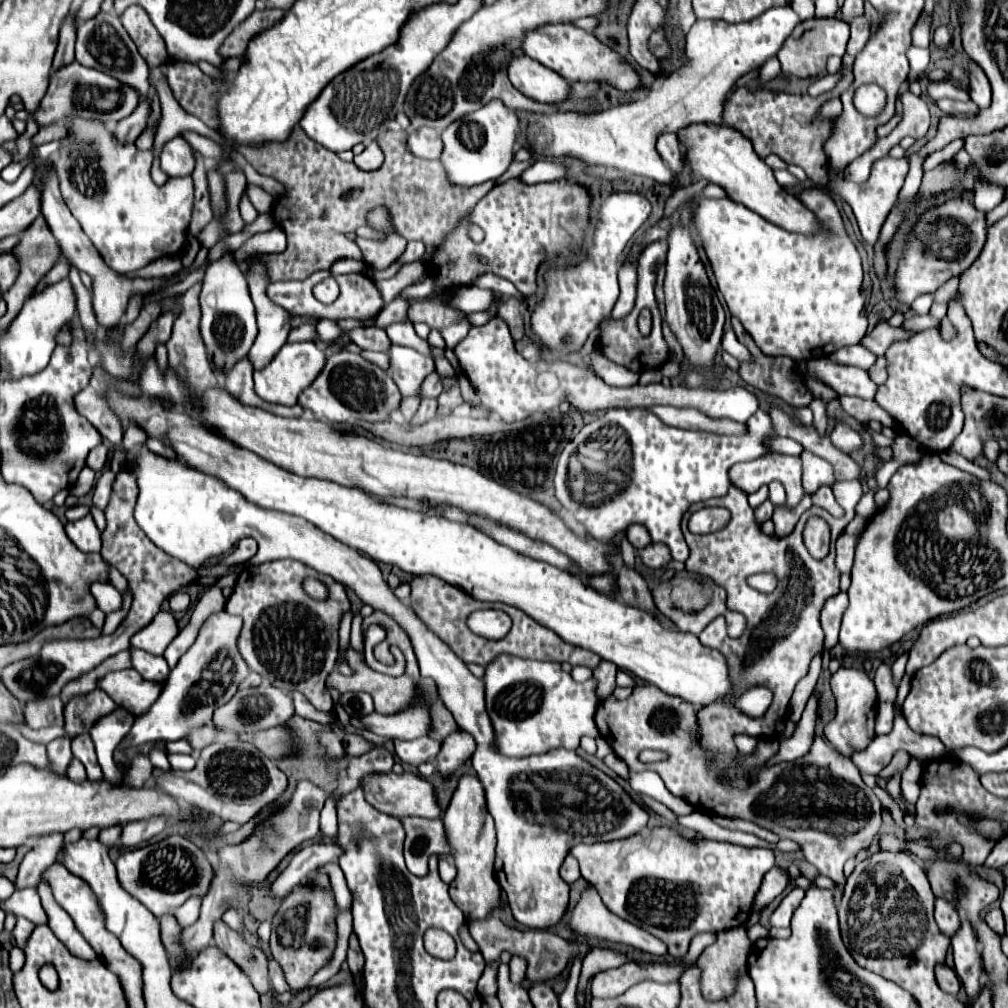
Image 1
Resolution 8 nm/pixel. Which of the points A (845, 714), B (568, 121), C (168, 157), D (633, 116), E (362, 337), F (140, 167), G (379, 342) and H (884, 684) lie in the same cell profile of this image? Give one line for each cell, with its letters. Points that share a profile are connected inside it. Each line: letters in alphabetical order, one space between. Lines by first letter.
A
B D
C
E G
F
H

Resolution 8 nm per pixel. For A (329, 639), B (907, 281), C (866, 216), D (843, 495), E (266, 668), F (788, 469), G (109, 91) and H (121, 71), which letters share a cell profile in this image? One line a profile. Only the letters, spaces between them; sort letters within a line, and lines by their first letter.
A E
B
C
D
F
G
H

